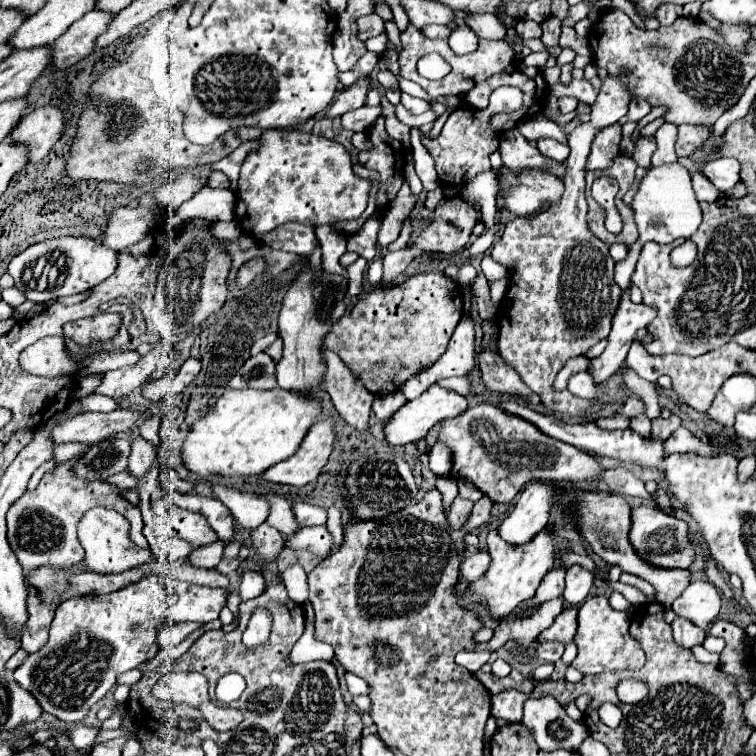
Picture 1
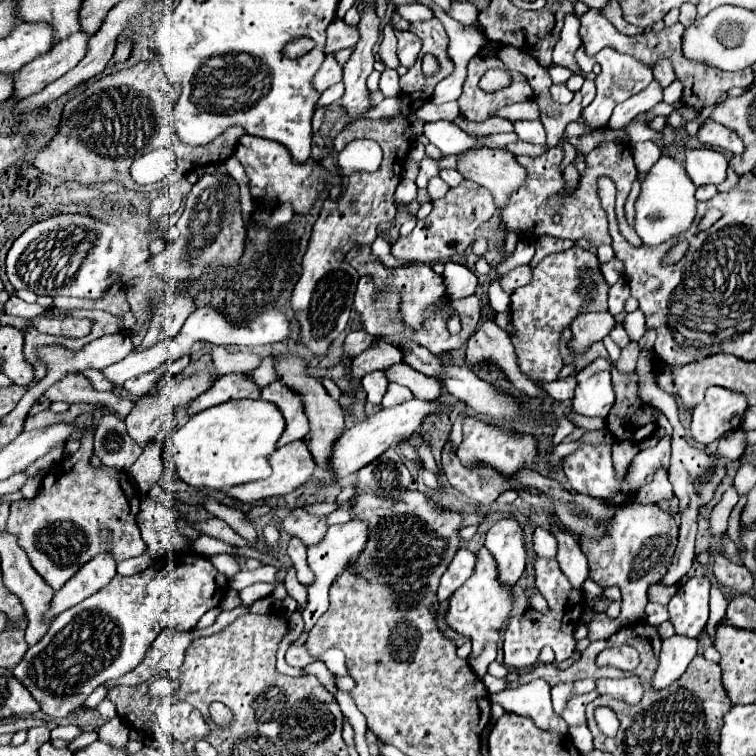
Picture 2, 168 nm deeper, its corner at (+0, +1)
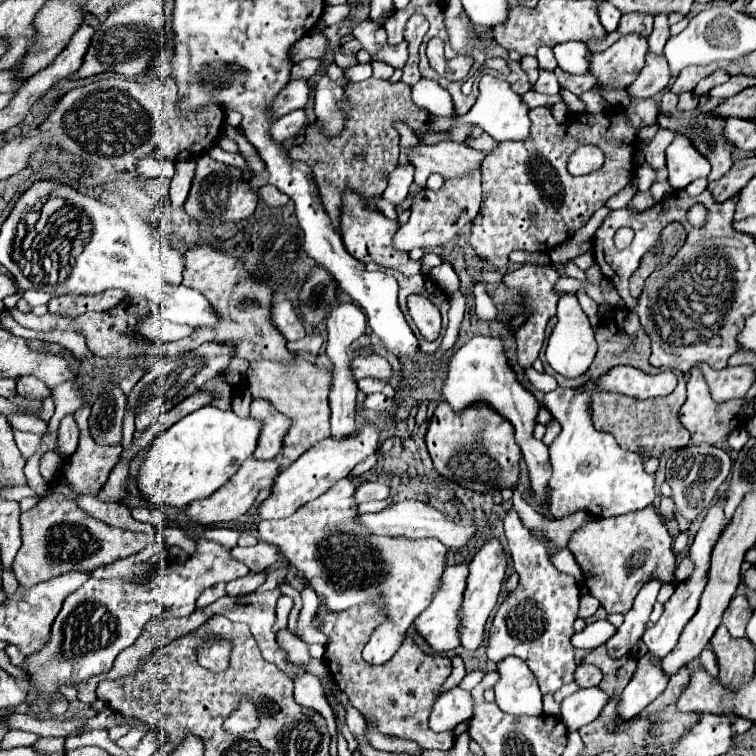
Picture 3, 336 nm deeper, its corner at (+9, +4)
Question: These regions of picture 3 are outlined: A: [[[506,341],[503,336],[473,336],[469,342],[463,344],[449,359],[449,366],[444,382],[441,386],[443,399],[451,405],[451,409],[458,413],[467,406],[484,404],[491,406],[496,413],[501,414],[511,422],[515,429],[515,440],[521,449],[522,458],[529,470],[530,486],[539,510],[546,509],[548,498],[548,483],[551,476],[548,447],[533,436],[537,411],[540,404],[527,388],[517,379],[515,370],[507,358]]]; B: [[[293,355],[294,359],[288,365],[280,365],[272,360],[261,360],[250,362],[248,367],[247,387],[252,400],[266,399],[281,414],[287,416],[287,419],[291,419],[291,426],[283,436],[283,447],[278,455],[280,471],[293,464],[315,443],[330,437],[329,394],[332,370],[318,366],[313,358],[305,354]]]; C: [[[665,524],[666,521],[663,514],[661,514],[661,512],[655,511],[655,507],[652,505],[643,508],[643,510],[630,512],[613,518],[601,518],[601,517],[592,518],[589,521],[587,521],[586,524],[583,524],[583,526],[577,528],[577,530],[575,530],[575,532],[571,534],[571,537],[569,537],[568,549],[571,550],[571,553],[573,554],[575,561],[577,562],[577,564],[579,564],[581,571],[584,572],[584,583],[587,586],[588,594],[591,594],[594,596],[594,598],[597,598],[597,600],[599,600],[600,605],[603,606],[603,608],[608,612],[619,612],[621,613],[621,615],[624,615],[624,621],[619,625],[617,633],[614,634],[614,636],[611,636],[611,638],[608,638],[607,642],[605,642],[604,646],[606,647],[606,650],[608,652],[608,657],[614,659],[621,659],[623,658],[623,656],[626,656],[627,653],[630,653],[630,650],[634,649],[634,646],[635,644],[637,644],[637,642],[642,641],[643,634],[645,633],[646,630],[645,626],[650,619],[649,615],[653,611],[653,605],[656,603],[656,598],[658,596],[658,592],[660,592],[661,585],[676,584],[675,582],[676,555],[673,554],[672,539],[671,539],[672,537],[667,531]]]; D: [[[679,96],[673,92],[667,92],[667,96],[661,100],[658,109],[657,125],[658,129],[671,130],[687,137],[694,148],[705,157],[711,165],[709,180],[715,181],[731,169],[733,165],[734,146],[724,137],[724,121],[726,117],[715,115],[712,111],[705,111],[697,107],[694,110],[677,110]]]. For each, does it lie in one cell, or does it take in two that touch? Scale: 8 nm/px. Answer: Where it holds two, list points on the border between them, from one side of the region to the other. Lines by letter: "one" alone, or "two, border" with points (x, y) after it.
A: one
B: one
C: two, border (662, 583), (657, 578), (651, 578), (647, 581), (635, 595), (630, 609), (623, 614)
D: one

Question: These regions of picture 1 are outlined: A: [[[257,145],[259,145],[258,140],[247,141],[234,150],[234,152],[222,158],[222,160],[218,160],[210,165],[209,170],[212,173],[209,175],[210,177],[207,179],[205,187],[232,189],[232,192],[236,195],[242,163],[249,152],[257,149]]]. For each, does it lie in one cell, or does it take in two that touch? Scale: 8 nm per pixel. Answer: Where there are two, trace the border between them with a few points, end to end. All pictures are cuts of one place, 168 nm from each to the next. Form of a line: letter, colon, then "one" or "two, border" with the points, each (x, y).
A: two, border (212, 171), (221, 171), (229, 180), (230, 188)

